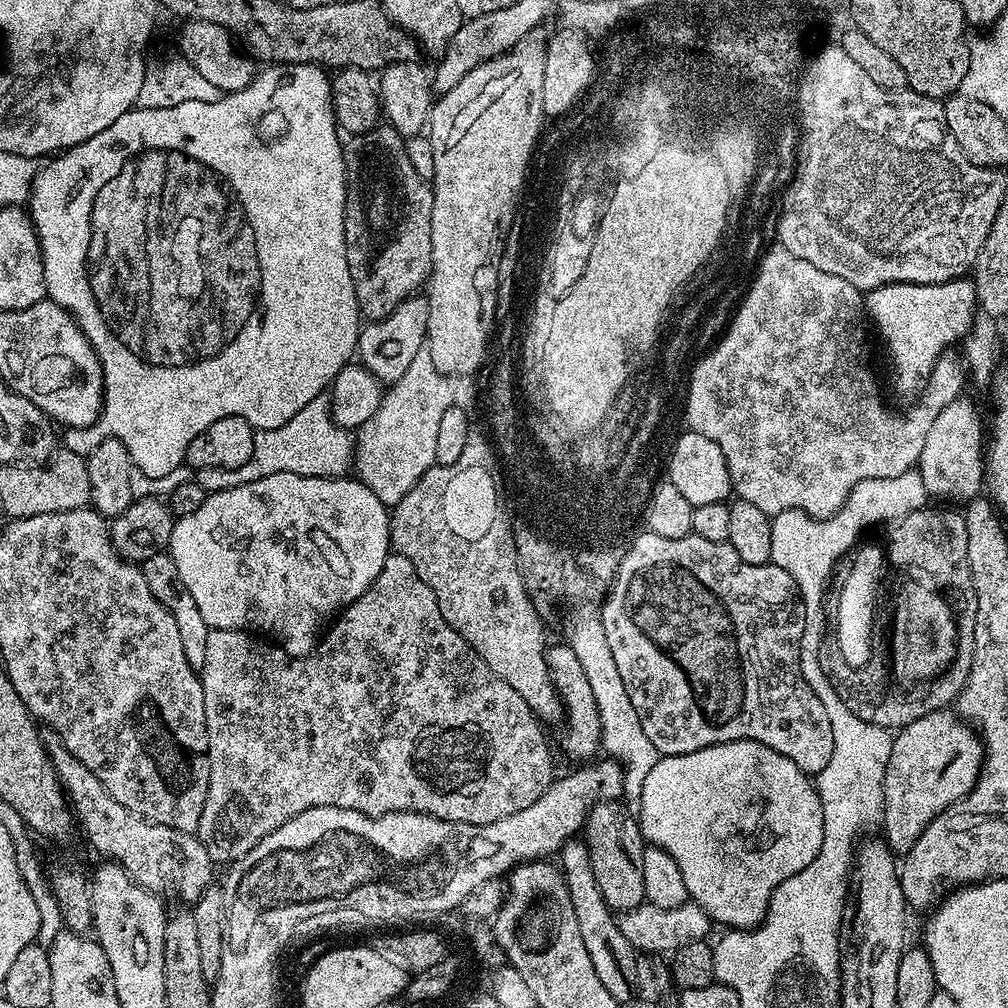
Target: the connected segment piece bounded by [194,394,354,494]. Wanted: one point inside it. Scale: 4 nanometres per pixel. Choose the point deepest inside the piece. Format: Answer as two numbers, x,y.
312,444

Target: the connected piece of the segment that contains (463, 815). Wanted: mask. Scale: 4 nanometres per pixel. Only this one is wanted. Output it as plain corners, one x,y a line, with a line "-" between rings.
388,555
386,562
382,562
378,578
374,578
371,586
335,617
334,623
308,655
287,656
283,648
265,642
247,631
214,628
206,638
206,662
199,669
198,675
202,682
206,710
210,782
206,790
206,806
202,806
202,818
195,835
200,837
202,846
206,846
206,854
210,854
216,866
227,866
239,858
240,852
244,852
257,836
268,833
272,825
280,826
299,812
318,806
358,810
367,816
381,816
391,812
422,812
425,816
452,820
456,824
489,824
514,814
517,808
538,802
540,795
548,791
554,779
552,752
540,729
541,721
532,713
522,694
518,694
514,686
502,682
502,678
498,678
498,674
494,674
494,670
486,666
479,654
448,625
446,618
442,618
434,590
430,590
430,586
418,578
414,562
405,556

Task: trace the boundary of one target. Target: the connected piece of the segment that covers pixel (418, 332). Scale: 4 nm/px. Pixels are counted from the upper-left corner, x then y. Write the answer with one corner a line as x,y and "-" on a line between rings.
424,294
407,296
386,318
365,323
356,340
359,363
380,379
381,385
391,386
420,352
425,351
428,338
428,298

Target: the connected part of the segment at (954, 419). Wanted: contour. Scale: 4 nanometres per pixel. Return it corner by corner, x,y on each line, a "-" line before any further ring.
961,394
957,400
950,402
942,410
942,414
938,414
938,418
934,418
930,431
926,433
926,446
922,446
918,471
929,497
936,499
937,496
940,499
937,501
961,500
961,502
967,502
977,499
981,495
986,484
986,424
985,421
984,424
980,421
980,412
976,409
974,401
967,400
967,395

